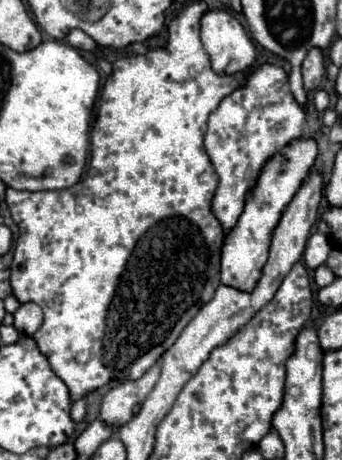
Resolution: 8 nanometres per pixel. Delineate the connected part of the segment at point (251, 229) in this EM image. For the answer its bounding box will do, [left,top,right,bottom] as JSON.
[220,139,316,291]

